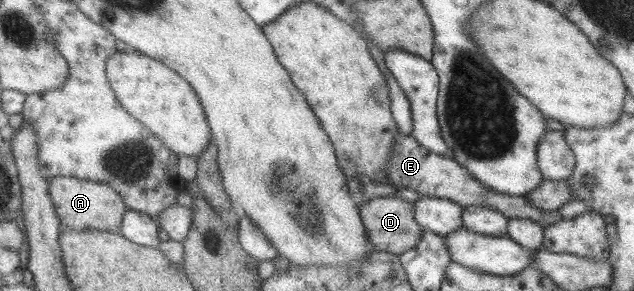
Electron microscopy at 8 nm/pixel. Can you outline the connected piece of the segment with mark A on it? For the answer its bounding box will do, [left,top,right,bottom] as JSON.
[51,176,128,231]

